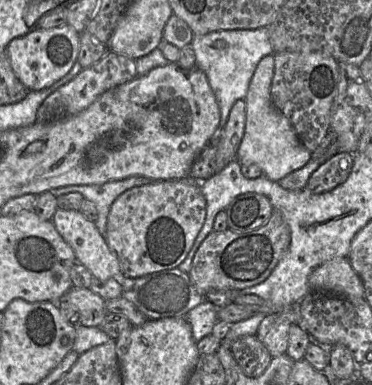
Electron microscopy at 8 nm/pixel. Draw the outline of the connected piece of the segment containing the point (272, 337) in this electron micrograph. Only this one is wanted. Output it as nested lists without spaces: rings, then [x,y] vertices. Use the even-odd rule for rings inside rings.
[[[279,313],[266,315],[261,321],[256,336],[272,357],[286,354],[291,322]]]

